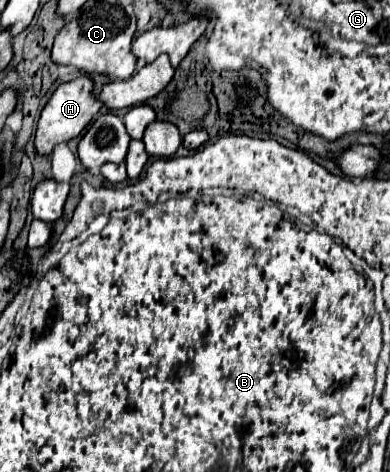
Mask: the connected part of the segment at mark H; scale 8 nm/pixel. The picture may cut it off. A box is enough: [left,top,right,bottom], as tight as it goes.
[36,76,102,156]

